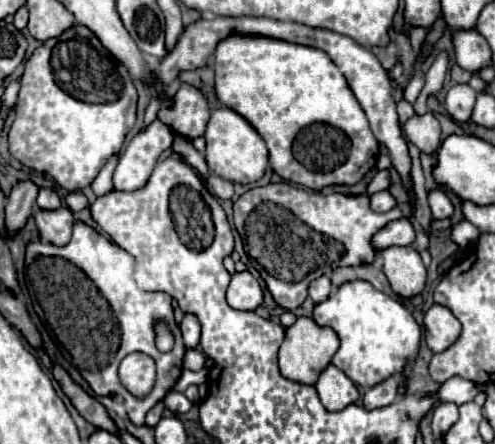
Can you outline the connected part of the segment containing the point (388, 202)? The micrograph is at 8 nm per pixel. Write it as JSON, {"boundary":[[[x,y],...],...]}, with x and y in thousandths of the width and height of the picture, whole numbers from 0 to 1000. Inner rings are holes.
{"boundary":[[[778,426],[778,430],[766,430],[766,435],[754,435],[749,439],[749,471],[754,475],[766,475],[766,480],[774,480],[774,475],[786,475],[786,471],[794,471],[802,462],[802,453],[794,448],[794,439]]]}

